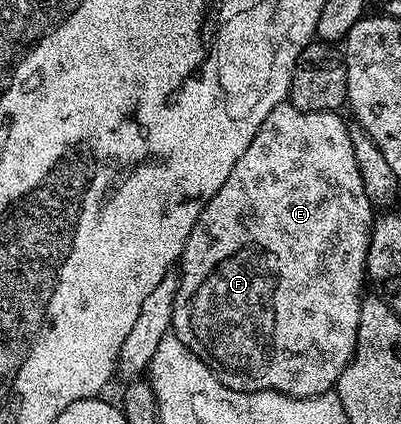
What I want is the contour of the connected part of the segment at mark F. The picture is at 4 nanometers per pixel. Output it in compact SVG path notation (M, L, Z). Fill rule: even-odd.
M289 101L276 105L276 109L272 109L272 113L268 113L268 117L264 117L264 125L260 125L260 129L256 133L252 145L248 145L248 149L244 149L244 157L240 157L240 161L236 161L236 166L232 168L232 173L228 173L228 181L224 181L224 185L220 185L220 193L216 193L216 197L212 197L212 201L208 201L208 205L200 213L200 217L192 229L192 233L184 245L180 266L176 271L178 288L174 294L174 322L172 324L172 331L173 334L180 337L180 341L184 341L184 345L188 345L188 349L192 349L192 353L196 353L196 357L200 357L200 361L204 361L204 365L208 365L208 369L212 369L214 376L228 389L236 389L237 391L279 391L280 393L291 395L297 399L307 399L308 397L325 395L335 390L340 373L344 373L344 369L350 364L351 357L354 356L354 350L356 349L356 329L360 325L360 305L364 298L362 283L364 287L368 279L366 274L366 258L368 257L368 245L370 244L370 227L374 223L376 209L368 201L368 193L364 193L364 181L360 181L360 168L356 165L356 153L352 149L350 127L348 123L345 123L345 121L341 119L342 117L343 116L336 111L321 111L320 113L301 111L292 106ZM302 161L304 161L304 165L316 165L316 163L318 163L318 165L324 165L326 169L336 169L336 183L338 183L338 189L340 189L338 195L342 195L342 209L346 209L346 235L338 235L338 251L328 251L328 249L330 249L328 245L330 245L332 239L322 241L322 245L312 245L312 243L308 243L308 237L300 237L300 235L296 235L296 239L294 239L294 235L270 235L270 215L272 215L272 219L278 217L278 207L276 207L276 201L278 201L278 199L270 193L270 169L292 169L292 167L296 167L296 165L300 167Z

